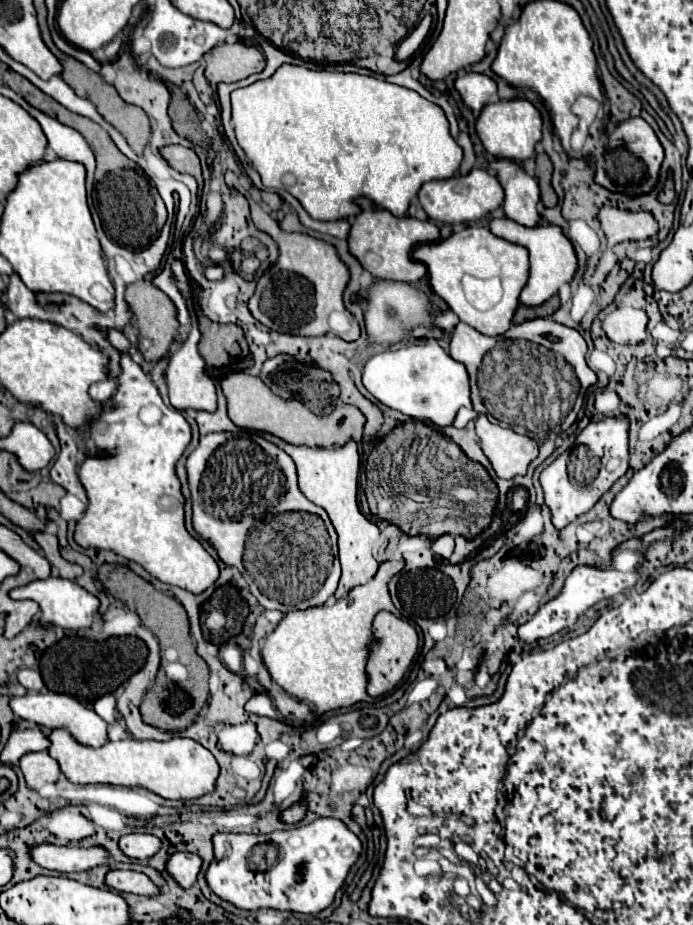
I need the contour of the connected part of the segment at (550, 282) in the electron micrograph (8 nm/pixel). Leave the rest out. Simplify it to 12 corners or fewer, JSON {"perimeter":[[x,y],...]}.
{"perimeter":[[493,219],[491,233],[529,251],[531,275],[519,301],[535,307],[577,271],[557,225]]}

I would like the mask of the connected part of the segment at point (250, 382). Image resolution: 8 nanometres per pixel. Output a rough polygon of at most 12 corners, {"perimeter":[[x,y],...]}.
{"perimeter":[[261,377],[221,381],[229,419],[293,445],[361,443],[365,415],[283,399]]}

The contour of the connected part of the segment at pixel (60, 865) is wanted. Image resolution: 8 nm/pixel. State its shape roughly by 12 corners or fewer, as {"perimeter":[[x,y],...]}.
{"perimeter":[[37,845],[35,863],[71,873],[111,863],[101,847]]}

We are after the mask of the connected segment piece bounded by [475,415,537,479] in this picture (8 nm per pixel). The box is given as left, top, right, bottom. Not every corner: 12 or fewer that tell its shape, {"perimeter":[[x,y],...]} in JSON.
{"perimeter":[[493,425],[475,431],[501,479],[525,475],[537,457],[531,437]]}

